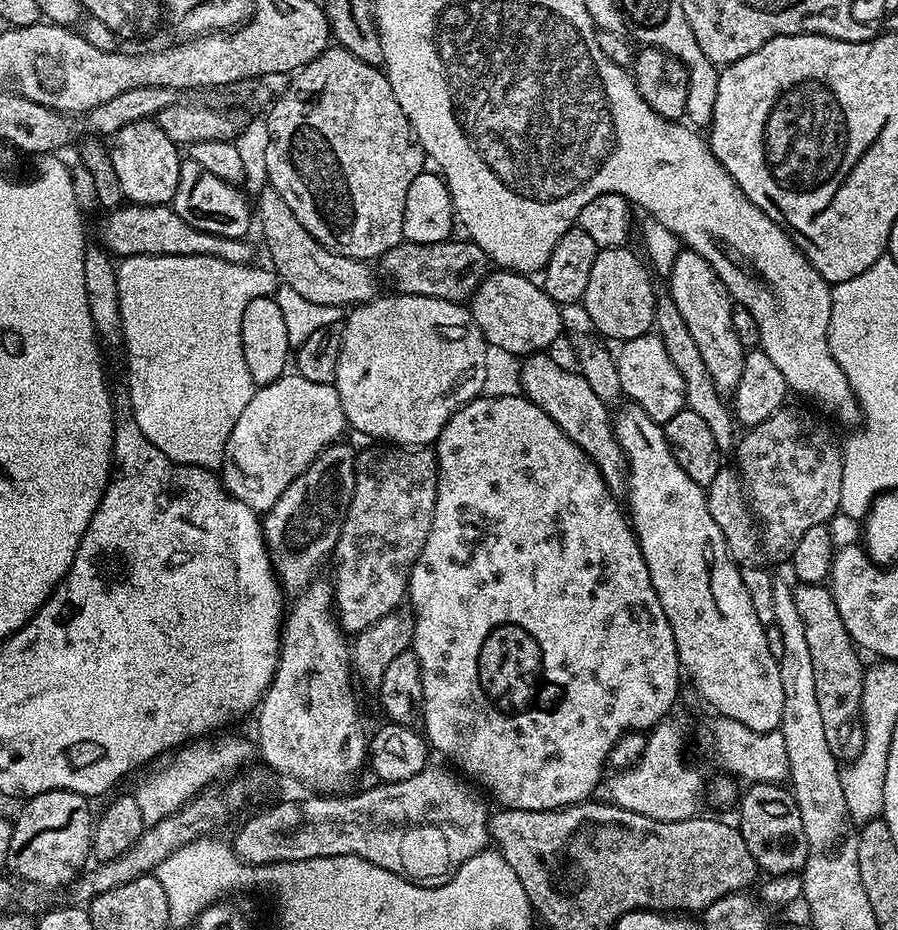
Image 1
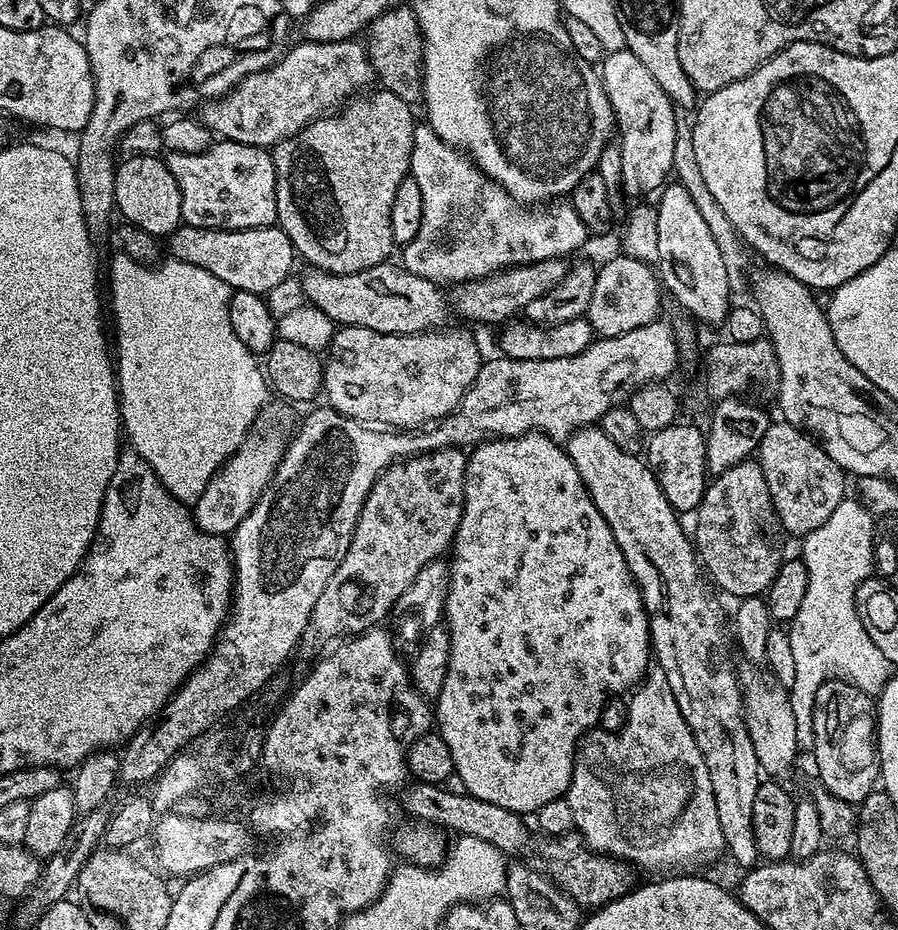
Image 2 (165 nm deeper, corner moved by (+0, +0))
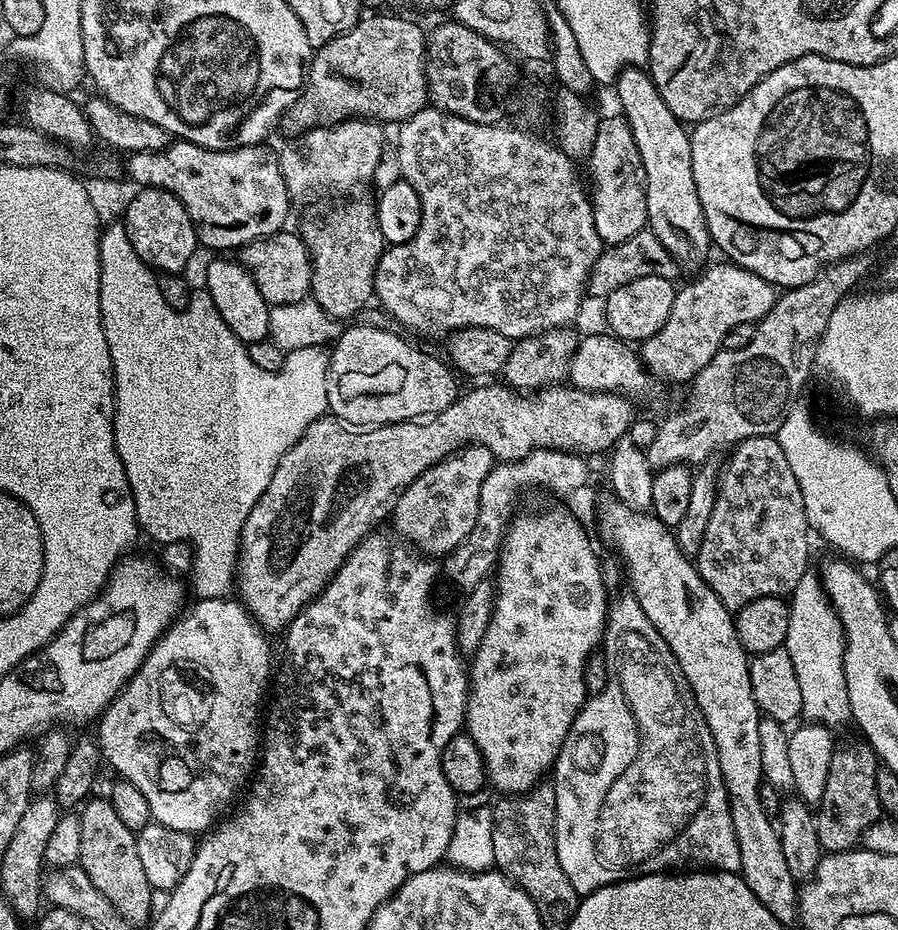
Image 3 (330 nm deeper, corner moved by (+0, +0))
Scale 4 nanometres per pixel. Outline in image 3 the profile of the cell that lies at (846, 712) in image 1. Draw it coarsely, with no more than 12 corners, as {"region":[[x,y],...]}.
{"region":[[871,744],[837,747],[814,816],[825,853],[882,816]]}

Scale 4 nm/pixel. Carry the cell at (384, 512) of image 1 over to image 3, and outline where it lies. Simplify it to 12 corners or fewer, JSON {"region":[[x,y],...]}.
{"region":[[469,444],[418,474],[395,535],[432,558],[474,530],[494,457]]}

